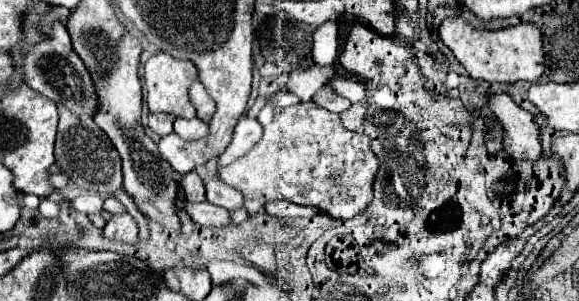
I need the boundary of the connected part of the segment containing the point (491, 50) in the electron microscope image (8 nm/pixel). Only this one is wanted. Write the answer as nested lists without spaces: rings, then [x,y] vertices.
[[[448,16],[440,26],[440,38],[454,52],[454,56],[468,70],[468,74],[478,80],[506,82],[506,84],[518,80],[534,82],[544,72],[542,30],[530,22],[522,22],[518,26],[508,26],[500,30],[480,30],[474,28],[462,16]]]

